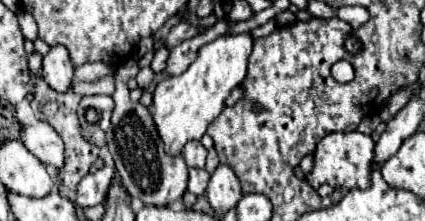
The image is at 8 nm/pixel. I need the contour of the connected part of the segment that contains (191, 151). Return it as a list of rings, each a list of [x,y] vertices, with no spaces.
[[[187,142],[183,148],[183,158],[187,162],[189,168],[205,168],[205,158],[207,158],[207,150],[203,148],[201,142]]]

